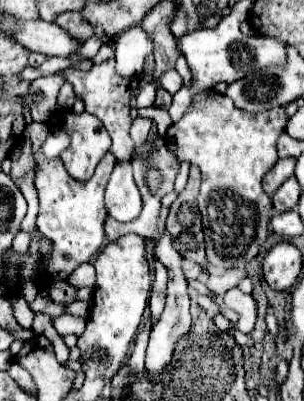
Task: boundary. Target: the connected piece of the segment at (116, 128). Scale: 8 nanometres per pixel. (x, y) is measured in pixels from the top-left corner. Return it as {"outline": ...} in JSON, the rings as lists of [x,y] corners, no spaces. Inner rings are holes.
{"outline":[[[109,59],[101,65],[93,65],[91,71],[77,71],[77,69],[65,69],[65,79],[73,85],[75,95],[79,95],[85,103],[85,111],[95,115],[105,129],[109,131],[113,145],[111,145],[111,153],[119,159],[119,161],[131,161],[135,149],[133,149],[133,141],[129,137],[129,127],[133,123],[131,117],[131,97],[139,87],[139,79],[137,77],[123,77],[115,71],[115,61]]]}

